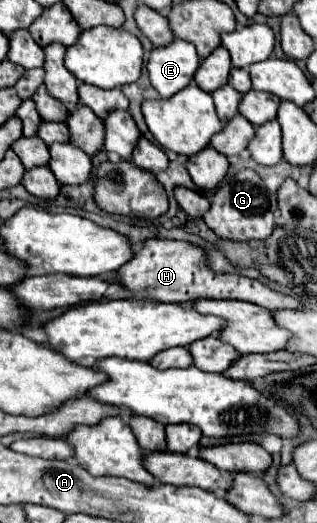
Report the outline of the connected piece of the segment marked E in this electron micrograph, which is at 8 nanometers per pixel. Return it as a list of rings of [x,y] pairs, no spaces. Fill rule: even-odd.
[[[176,37],[174,43],[152,49],[146,69],[152,87],[162,99],[168,99],[192,83],[198,63],[194,45]]]

